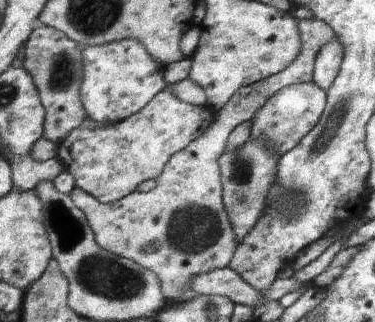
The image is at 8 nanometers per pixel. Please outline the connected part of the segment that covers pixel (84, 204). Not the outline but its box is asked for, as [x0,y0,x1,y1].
[68,17,334,302]

